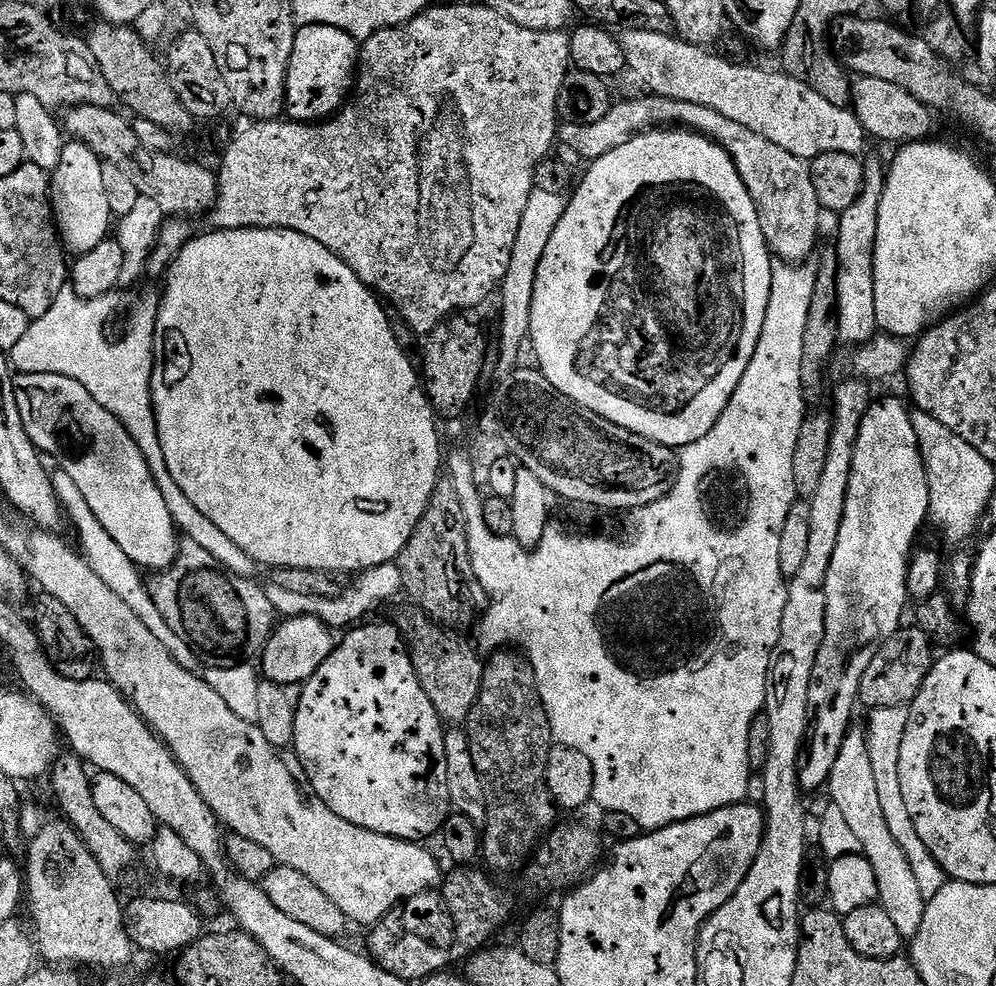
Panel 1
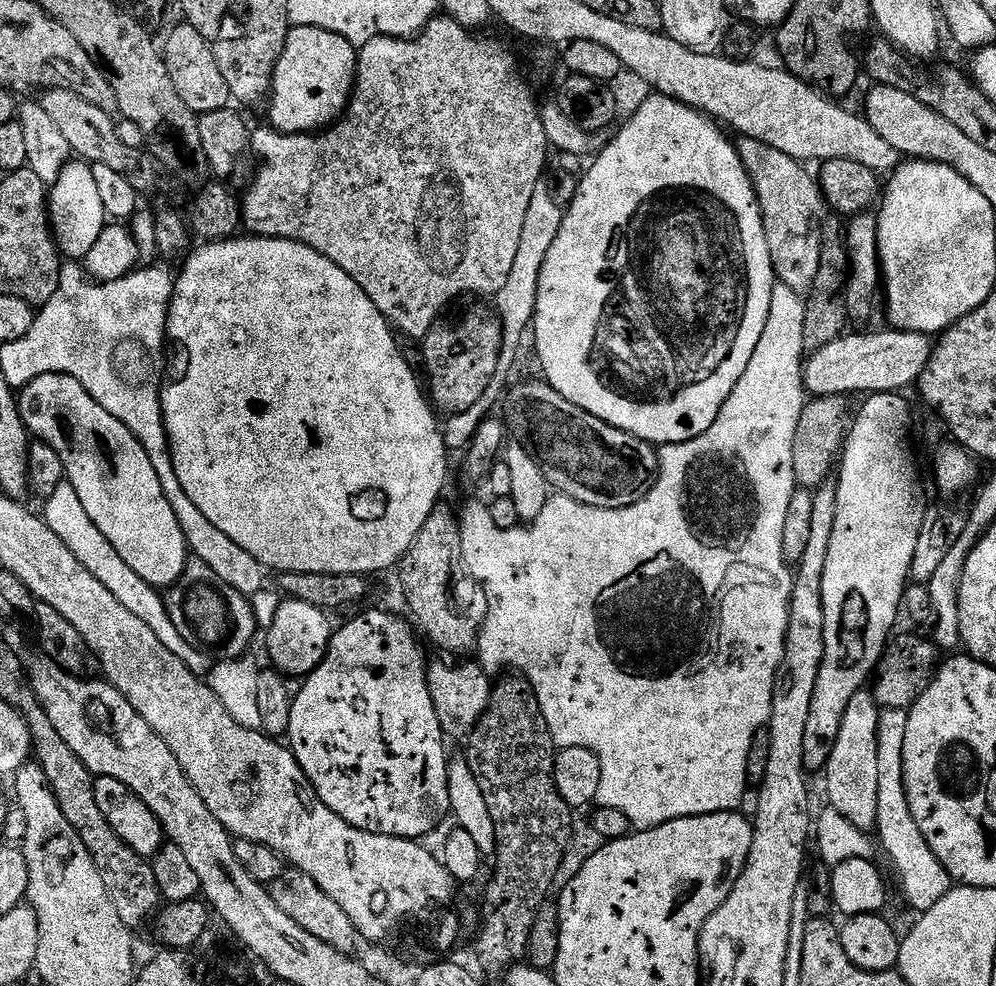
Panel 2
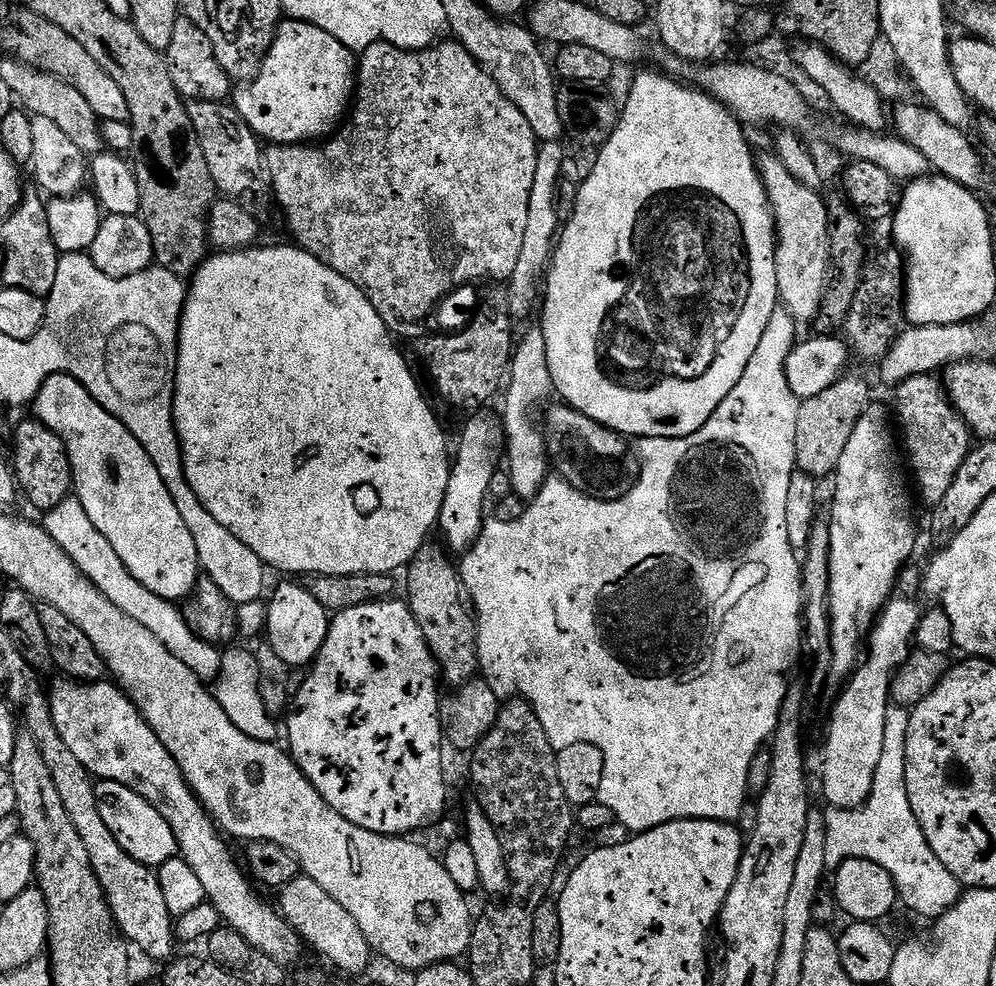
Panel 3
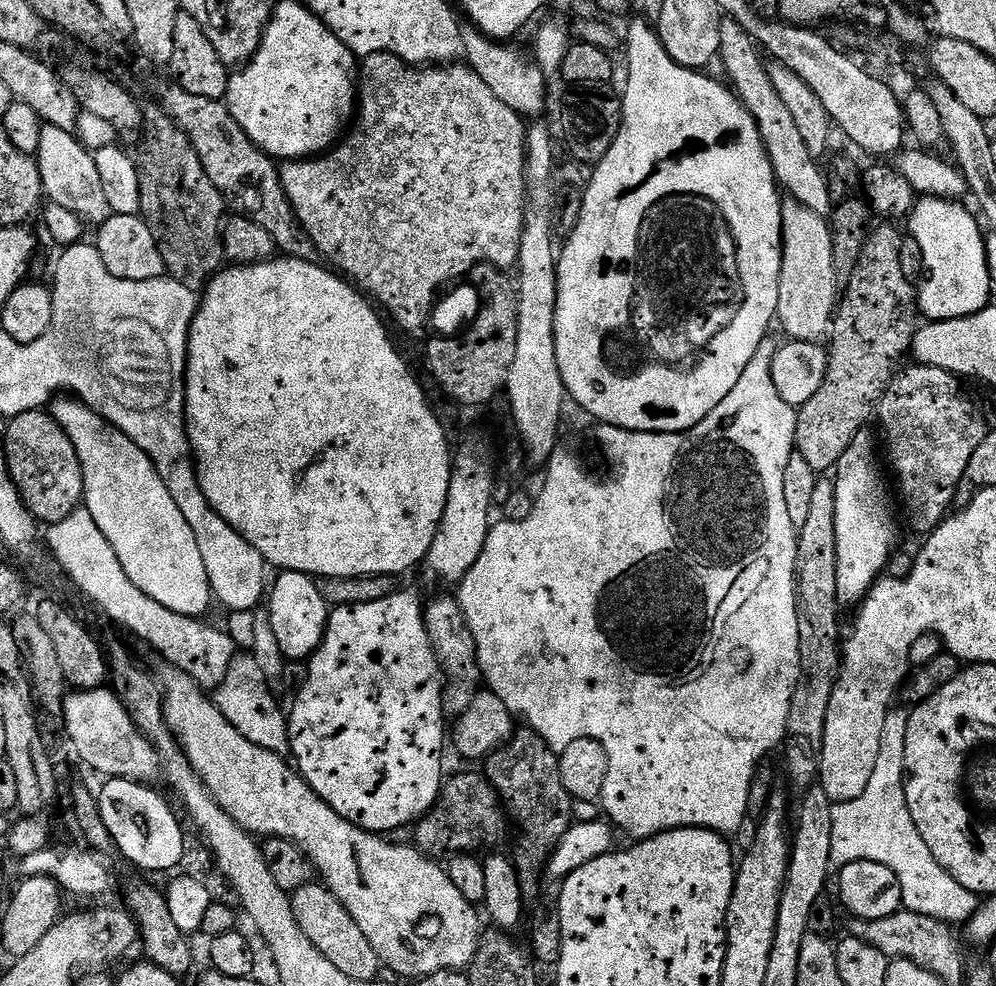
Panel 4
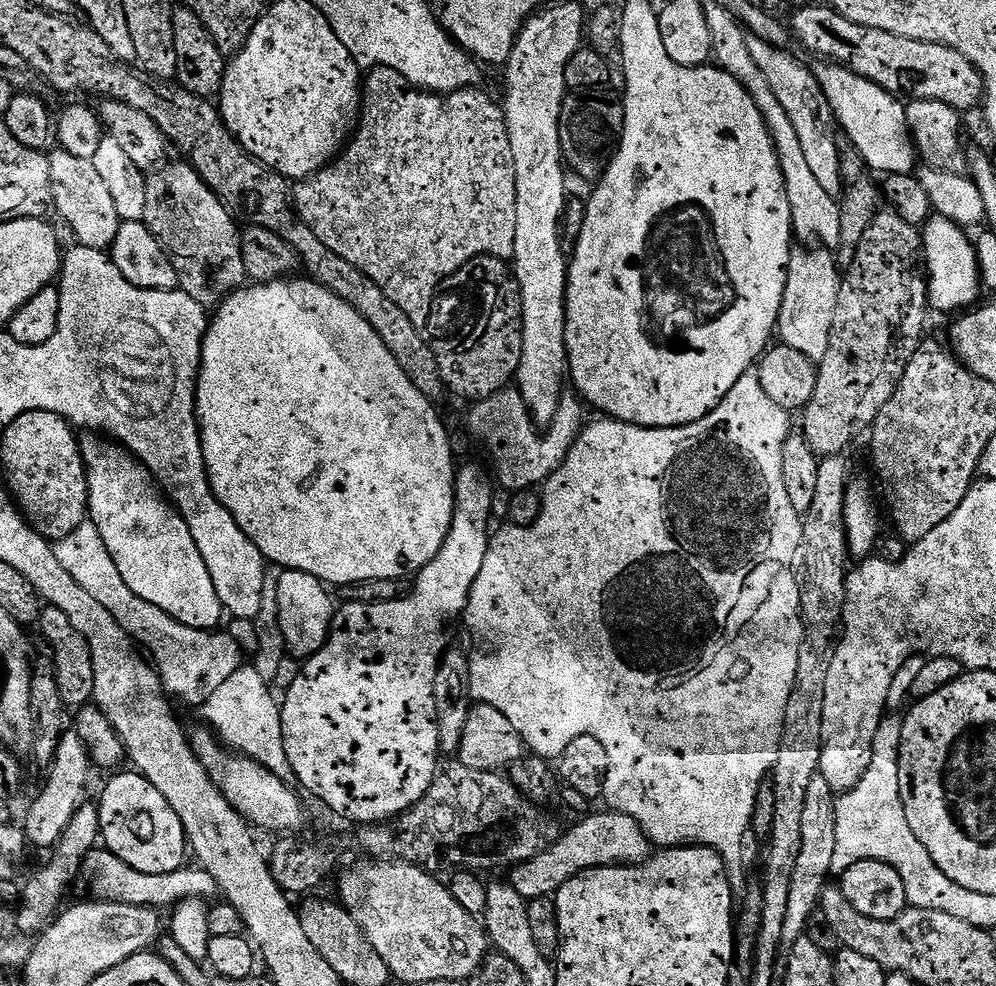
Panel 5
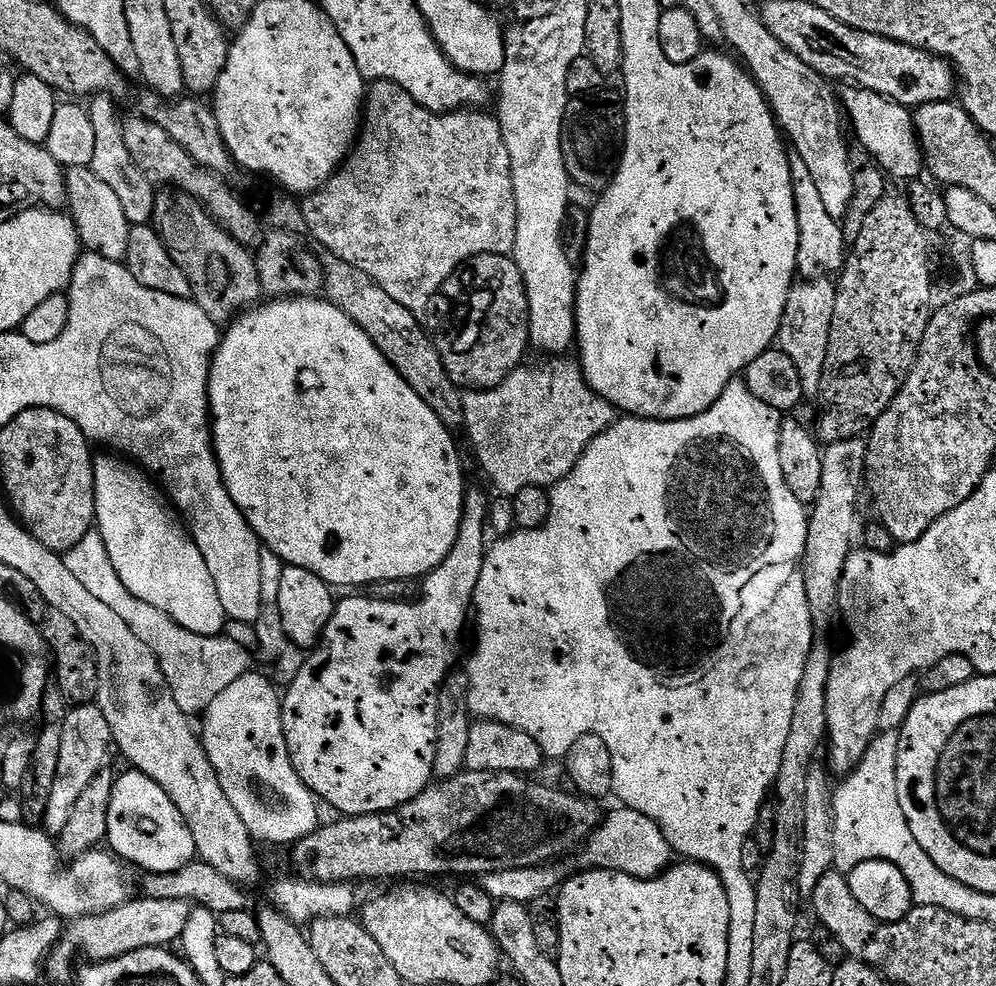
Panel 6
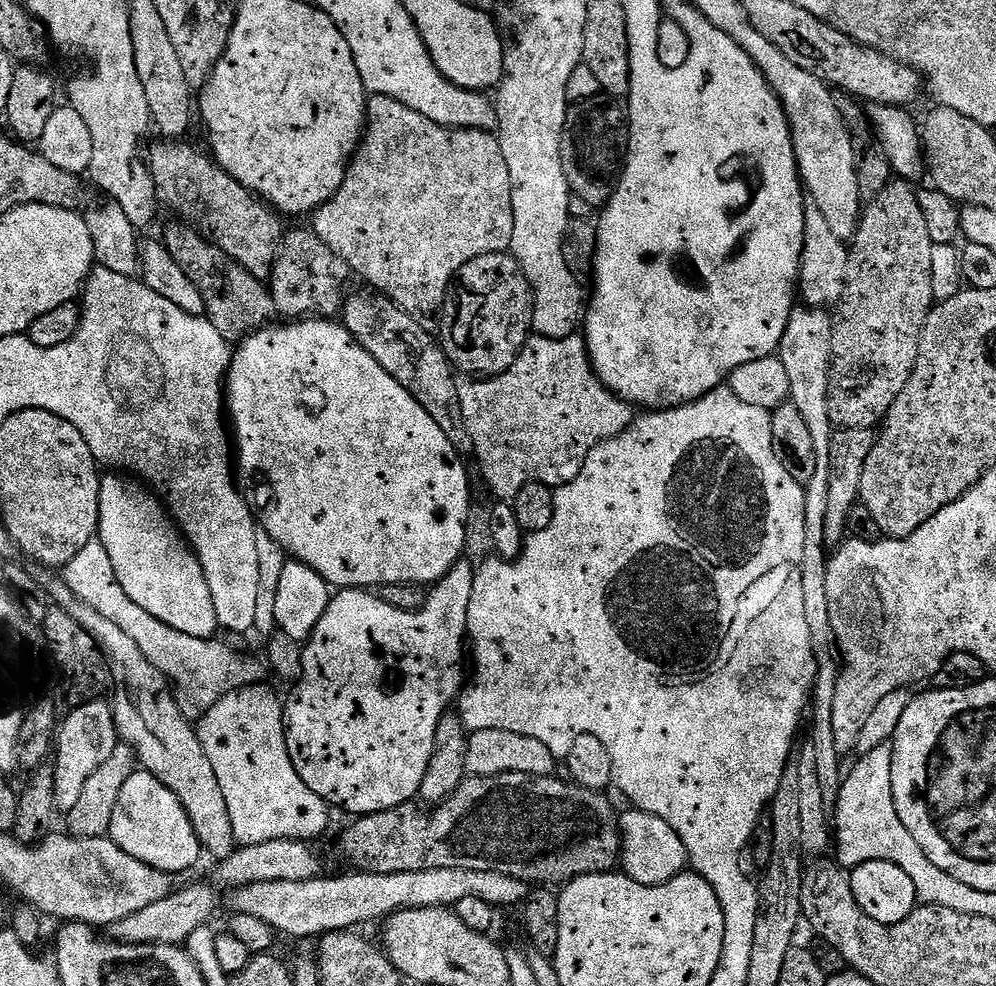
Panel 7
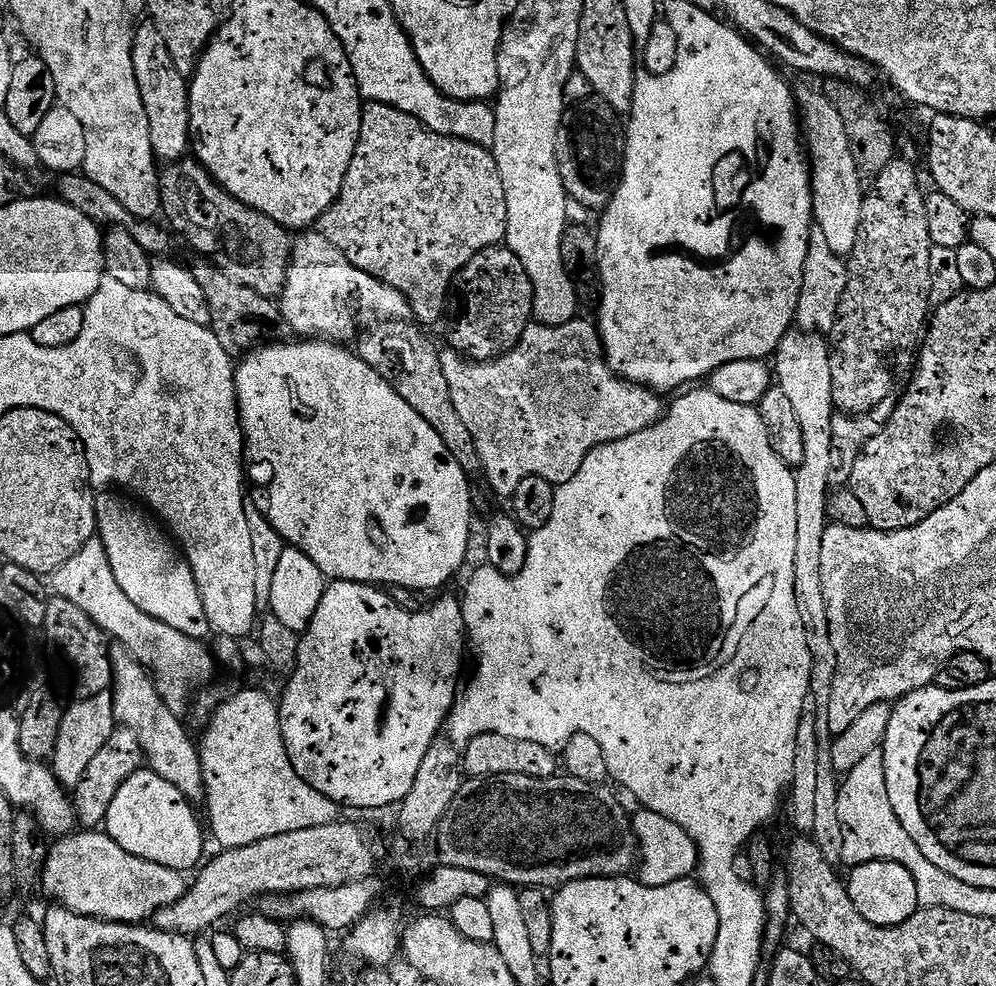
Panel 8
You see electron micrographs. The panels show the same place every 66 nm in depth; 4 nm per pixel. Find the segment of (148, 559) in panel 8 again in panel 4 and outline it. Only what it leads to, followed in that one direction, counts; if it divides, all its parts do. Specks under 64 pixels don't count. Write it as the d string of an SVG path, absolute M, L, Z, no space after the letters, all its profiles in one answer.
M53 399L50 413L77 451L84 479L83 507L88 508L94 522L98 522L98 530L106 534L106 542L114 546L114 554L118 554L118 562L122 562L122 570L126 570L130 582L134 582L142 594L150 594L154 602L162 602L166 610L174 610L174 614L203 617L203 612L214 604L212 588L208 585L206 562L202 562L194 530L190 530L186 518L182 518L182 510L178 510L170 490L166 490L166 482L162 482L152 459L133 440L126 438L122 430L102 419L81 400Z

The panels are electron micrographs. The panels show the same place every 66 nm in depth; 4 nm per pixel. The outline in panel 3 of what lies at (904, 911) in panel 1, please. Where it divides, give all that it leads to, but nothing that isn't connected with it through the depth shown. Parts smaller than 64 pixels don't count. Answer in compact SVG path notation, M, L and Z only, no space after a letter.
M893 598L885 604L870 633L860 667L839 689L840 697L832 708L828 737L824 740L824 796L833 808L863 808L871 797L882 757L882 742L886 739L892 678L910 655L916 627L922 617L916 605L915 599L905 598Z

